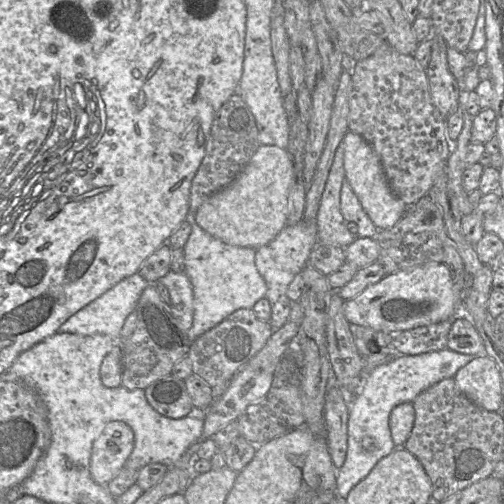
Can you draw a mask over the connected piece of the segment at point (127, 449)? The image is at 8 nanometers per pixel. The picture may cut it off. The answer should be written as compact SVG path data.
M122 421L108 423L92 448L92 479L100 485L107 486L123 469L133 448L133 430Z

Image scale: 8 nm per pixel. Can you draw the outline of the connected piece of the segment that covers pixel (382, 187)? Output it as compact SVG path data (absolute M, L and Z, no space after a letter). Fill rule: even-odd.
M347 132L342 140L344 146L345 179L359 199L363 209L379 230L393 227L409 209L390 188L379 157L372 146L359 134Z

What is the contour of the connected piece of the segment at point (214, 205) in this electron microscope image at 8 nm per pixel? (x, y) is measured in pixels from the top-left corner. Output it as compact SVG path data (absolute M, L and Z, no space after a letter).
M260 144L238 176L224 189L206 199L195 213L195 222L210 235L239 247L258 249L272 241L287 225L293 188L293 160L288 150Z

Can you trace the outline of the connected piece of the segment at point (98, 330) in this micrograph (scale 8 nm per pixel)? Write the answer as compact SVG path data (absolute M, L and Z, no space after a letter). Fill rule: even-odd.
M138 273L121 280L70 316L59 327L59 333L78 335L105 334L118 340L126 318L134 312L140 295L149 284L150 283Z

